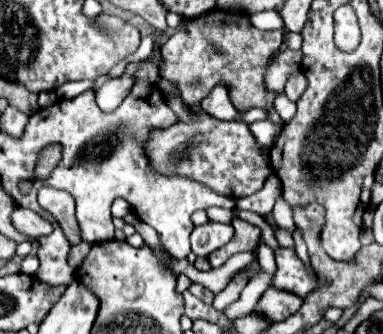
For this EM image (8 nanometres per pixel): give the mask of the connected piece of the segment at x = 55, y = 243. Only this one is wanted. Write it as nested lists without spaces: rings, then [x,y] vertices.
[[[50,220],[54,226],[54,232],[50,236],[38,238],[38,260],[40,268],[36,270],[38,280],[50,286],[60,284],[72,284],[74,282],[74,270],[70,269],[66,256],[70,250],[70,242],[66,240],[62,228],[56,220]]]

